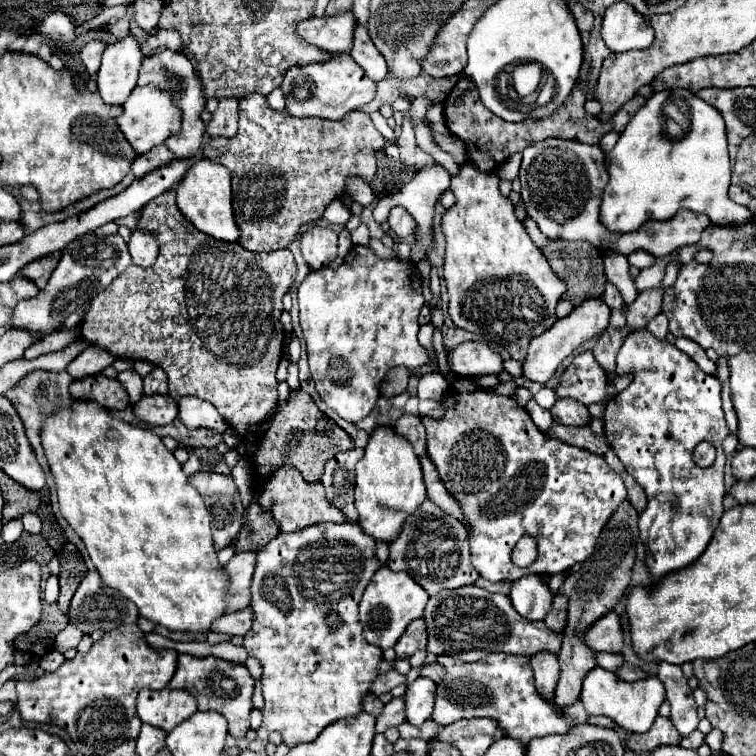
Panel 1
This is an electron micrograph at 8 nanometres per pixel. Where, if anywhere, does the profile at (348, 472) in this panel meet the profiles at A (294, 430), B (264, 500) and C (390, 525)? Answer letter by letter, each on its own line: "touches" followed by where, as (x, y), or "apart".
A: touches (332, 457)
B: touches (332, 503)
C: touches (354, 486)

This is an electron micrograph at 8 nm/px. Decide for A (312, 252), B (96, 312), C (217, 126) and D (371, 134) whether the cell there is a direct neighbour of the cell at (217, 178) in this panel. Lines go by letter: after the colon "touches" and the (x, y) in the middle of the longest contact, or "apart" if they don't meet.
A: apart
B: touches (196, 226)
C: apart
D: touches (231, 193)

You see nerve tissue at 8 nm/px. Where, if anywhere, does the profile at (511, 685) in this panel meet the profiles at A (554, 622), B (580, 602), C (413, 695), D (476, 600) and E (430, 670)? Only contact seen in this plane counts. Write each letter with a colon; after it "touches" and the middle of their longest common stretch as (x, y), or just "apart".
A: apart
B: touches (556, 706)
C: touches (434, 700)
D: touches (484, 656)
E: touches (444, 669)

